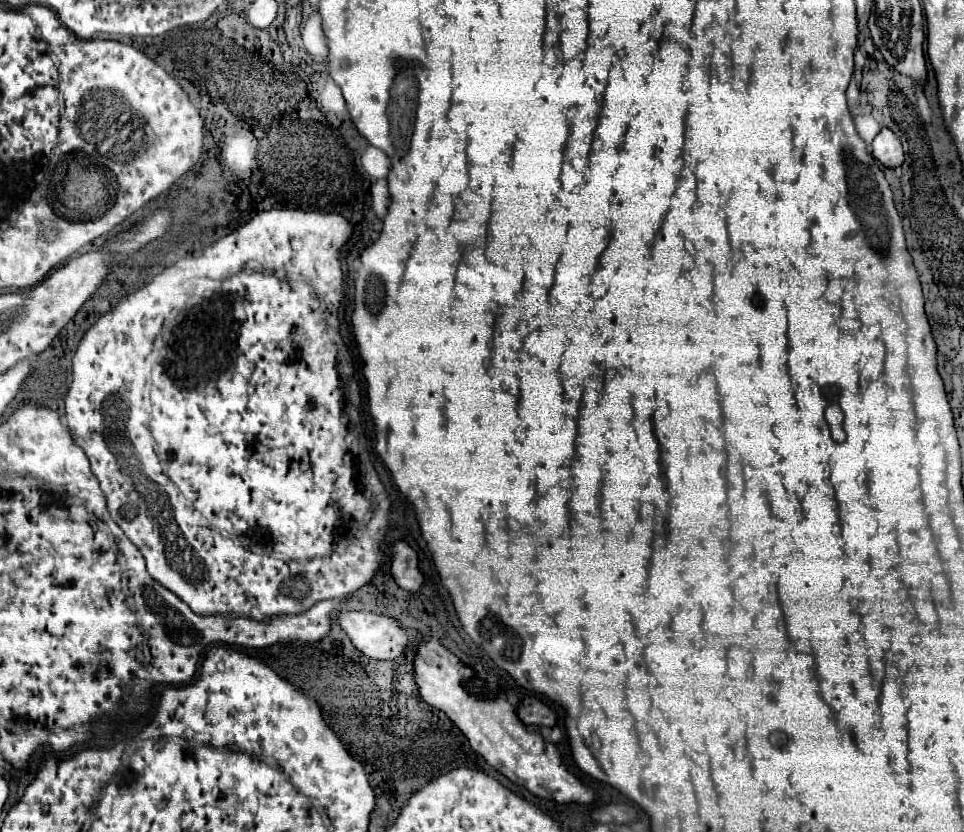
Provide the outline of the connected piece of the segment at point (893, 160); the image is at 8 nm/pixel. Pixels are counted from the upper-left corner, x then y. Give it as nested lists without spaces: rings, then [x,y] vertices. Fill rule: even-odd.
[[[882,128],[882,132],[872,140],[870,154],[886,168],[898,168],[904,162],[904,150],[896,134],[888,128]]]

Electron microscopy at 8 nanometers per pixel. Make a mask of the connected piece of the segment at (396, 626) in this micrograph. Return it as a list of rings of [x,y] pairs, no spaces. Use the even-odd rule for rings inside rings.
[[[344,610],[338,614],[338,620],[352,644],[370,658],[392,660],[402,656],[408,646],[406,630],[396,618]]]

